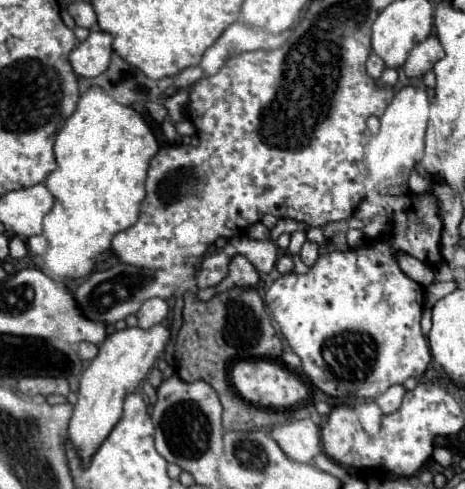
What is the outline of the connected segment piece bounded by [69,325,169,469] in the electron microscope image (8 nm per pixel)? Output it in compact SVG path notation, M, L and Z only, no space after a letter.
M155 325L155 329L129 327L123 331L113 331L99 347L97 357L81 375L79 399L73 407L73 417L69 421L69 439L81 459L83 469L89 467L91 457L97 453L99 445L109 437L111 429L119 423L123 415L123 401L129 393L135 393L139 383L145 379L155 359L165 349L169 341L169 329L165 325Z

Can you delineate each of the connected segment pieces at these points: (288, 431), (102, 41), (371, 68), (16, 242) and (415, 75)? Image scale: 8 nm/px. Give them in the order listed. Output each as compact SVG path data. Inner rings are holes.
M311 419L285 421L271 431L273 441L295 463L311 463L321 453L319 427Z
M99 29L91 31L89 37L69 55L69 63L75 75L93 79L105 73L111 63L111 53L113 53L111 43L113 43L113 37L109 33L99 31Z
M371 53L371 55L369 55L369 59L367 59L365 69L367 69L367 75L369 75L369 77L379 79L379 77L381 77L381 73L383 73L383 69L385 69L385 65L383 65L383 61L381 61L379 57L375 57L375 53Z
M13 235L9 239L9 255L13 259L21 259L27 255L27 247L25 247L25 241L19 237L19 235Z
M435 35L427 37L425 41L421 41L419 45L415 45L407 57L407 63L403 67L405 75L409 79L419 79L423 77L427 71L433 69L433 65L443 59L443 47L439 43L439 39Z

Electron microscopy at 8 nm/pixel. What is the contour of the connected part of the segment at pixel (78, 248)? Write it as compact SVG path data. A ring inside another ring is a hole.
M99 87L81 95L75 113L57 133L57 169L45 179L55 197L55 207L43 219L43 235L49 241L43 261L51 275L61 279L85 277L97 261L113 255L113 235L131 227L139 217L147 167L157 149L155 135L131 107L115 103Z

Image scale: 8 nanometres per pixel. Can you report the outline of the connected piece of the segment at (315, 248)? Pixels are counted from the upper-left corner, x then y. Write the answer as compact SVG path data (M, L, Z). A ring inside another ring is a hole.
M305 241L299 257L301 257L301 261L303 261L307 267L311 267L311 265L317 261L317 257L319 257L319 245L313 243L313 241Z

